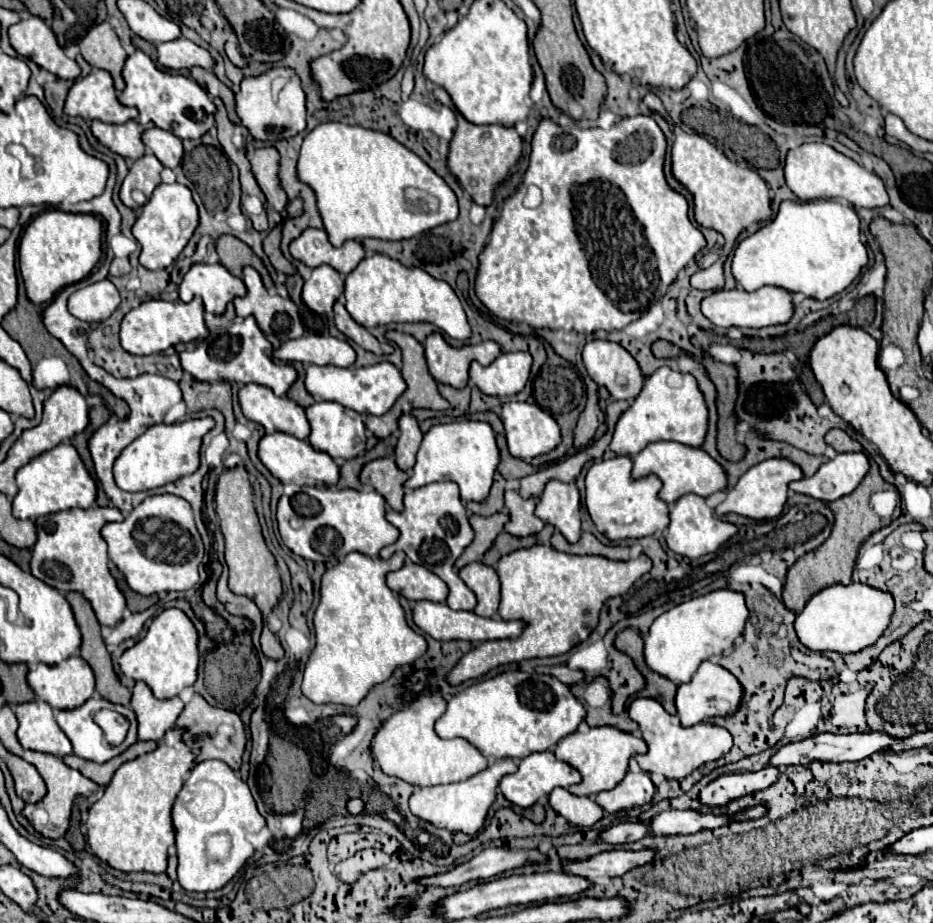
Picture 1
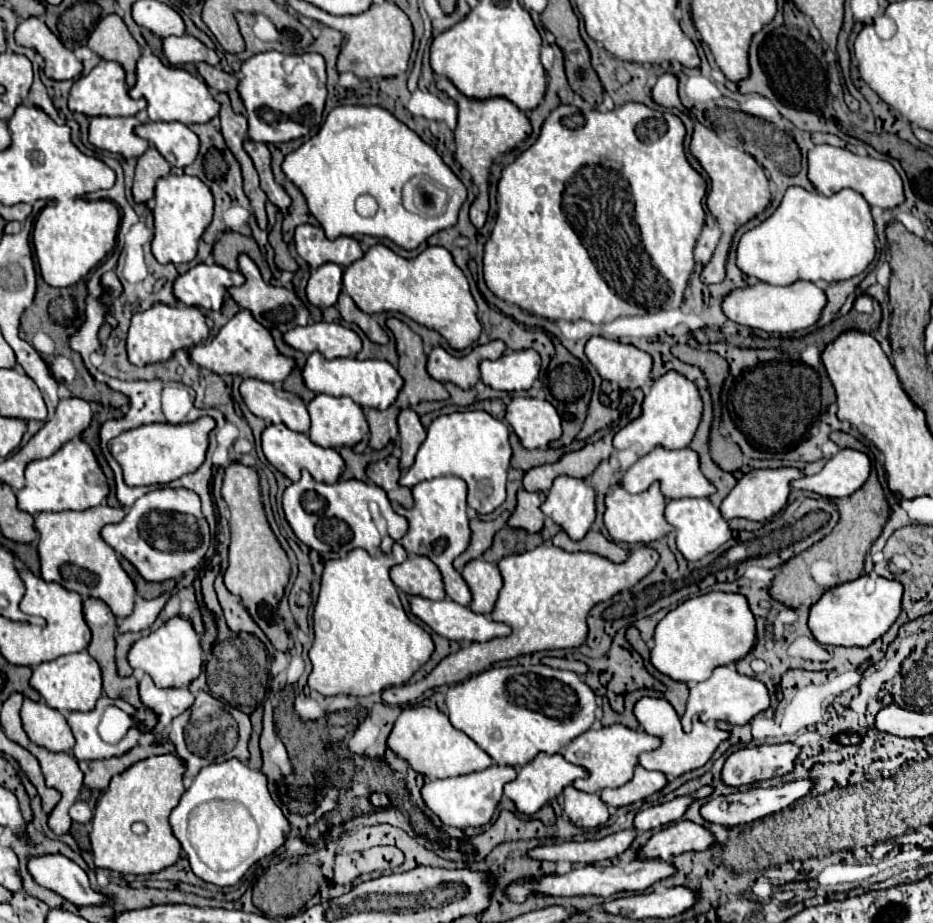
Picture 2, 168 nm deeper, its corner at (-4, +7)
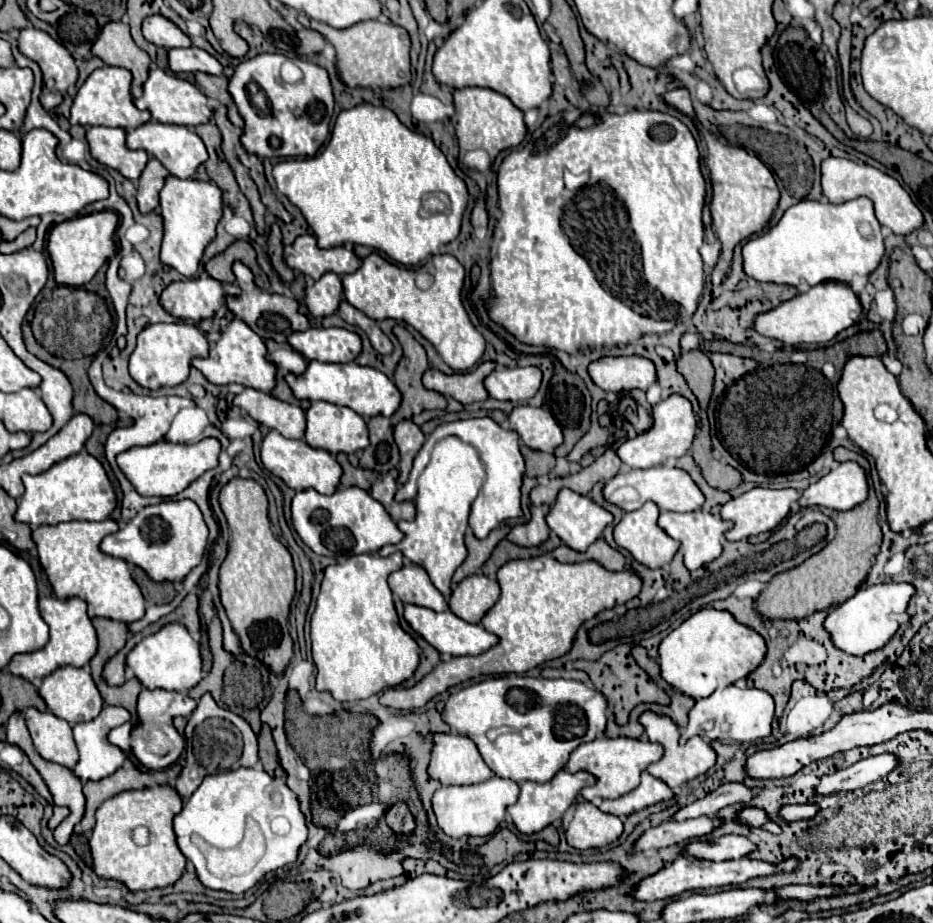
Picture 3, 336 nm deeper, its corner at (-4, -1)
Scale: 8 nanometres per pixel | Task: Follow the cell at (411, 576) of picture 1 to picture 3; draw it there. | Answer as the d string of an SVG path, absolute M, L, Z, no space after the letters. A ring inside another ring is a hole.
M406 564L400 570L392 572L388 582L390 582L392 592L404 604L418 604L418 606L424 606L436 612L444 612L448 608L448 602L436 590L428 572L422 566Z

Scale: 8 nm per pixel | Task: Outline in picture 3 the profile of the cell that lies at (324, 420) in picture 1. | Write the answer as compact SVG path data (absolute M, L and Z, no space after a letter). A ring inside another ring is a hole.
M312 402L312 406L306 412L306 420L308 420L308 428L304 434L304 440L312 446L312 448L322 448L330 454L352 454L358 450L364 450L368 446L368 430L366 430L366 422L362 420L362 416L358 416L354 410L346 408L346 406L336 406L330 402Z

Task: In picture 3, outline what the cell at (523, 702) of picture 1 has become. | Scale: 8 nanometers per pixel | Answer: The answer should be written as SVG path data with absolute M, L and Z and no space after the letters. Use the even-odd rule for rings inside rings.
M510 674L510 676L488 678L472 686L466 686L458 690L456 694L450 694L442 710L442 718L450 726L452 732L468 736L478 746L484 762L490 766L490 770L496 776L514 780L518 784L524 780L548 782L556 774L556 770L560 770L568 762L568 756L572 750L576 750L584 742L604 736L606 700L598 690L588 688L576 680L564 680L564 678L548 680L548 678L530 678L530 676ZM500 726L508 726L512 728L512 732L500 734L496 740L486 738L488 730L500 728Z

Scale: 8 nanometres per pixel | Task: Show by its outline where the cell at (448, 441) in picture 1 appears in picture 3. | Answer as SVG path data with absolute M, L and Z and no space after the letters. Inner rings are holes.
M470 418L470 420L456 420L456 422L440 424L426 438L424 446L420 448L420 454L416 454L410 478L396 492L396 500L398 502L402 502L402 500L414 500L418 476L428 466L432 448L436 446L436 442L440 442L440 440L444 440L448 436L458 436L462 442L474 446L478 450L480 462L484 464L484 470L486 470L486 480L484 480L484 484L480 488L480 494L476 496L476 500L472 504L472 514L470 514L470 528L474 530L474 534L478 538L486 538L488 532L492 528L496 528L502 520L522 516L522 510L520 510L520 484L522 484L522 476L524 476L524 458L522 458L520 448L518 448L518 434L514 430L500 428L492 418Z

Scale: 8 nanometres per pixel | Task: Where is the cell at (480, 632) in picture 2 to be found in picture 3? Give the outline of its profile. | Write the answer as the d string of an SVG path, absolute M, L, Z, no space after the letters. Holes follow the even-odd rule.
M406 604L404 608L404 618L408 620L408 624L412 626L412 630L416 630L420 636L424 636L440 654L446 656L470 656L470 654L482 654L488 648L498 644L498 636L486 632L484 626L480 624L468 624L462 618L458 618L454 612L444 610L444 612L434 612L430 608L424 606L416 606L416 604Z

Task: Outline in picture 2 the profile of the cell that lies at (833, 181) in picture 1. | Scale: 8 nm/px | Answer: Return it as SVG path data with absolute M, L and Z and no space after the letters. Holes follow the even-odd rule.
M820 144L820 146L812 148L808 152L808 178L814 184L814 188L818 192L822 192L824 196L832 196L832 194L840 192L842 188L852 188L852 190L860 192L868 200L870 206L878 206L882 210L896 208L906 200L904 188L902 188L902 178L890 162L876 160L870 156L862 158L862 156L852 154L846 148L836 148L836 146L828 146L828 144Z

